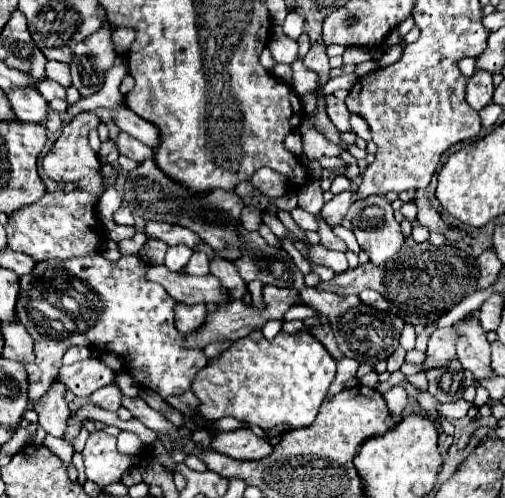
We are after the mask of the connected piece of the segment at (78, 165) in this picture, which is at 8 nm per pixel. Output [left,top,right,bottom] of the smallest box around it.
[42,113,104,199]

